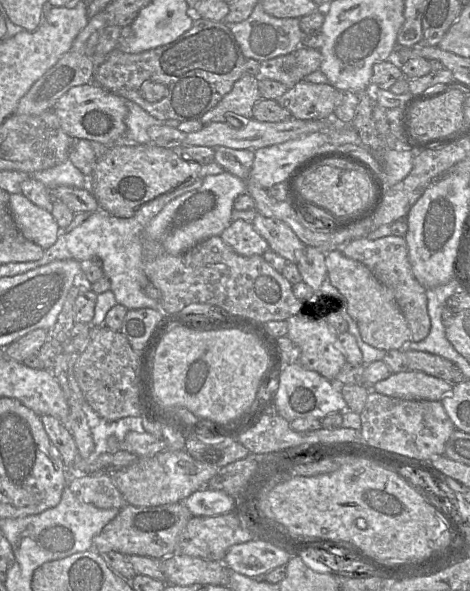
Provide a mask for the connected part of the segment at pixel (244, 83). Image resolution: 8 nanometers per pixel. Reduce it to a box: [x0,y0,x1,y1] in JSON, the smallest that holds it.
[199,74,260,128]

